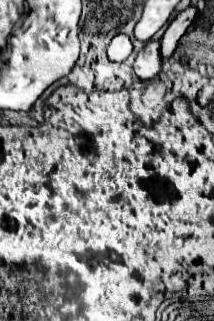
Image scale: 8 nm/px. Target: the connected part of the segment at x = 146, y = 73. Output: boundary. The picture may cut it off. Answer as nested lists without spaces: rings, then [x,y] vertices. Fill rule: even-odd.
[[[148,41],[144,45],[144,49],[136,55],[134,61],[134,73],[138,79],[148,81],[152,77],[156,77],[162,71],[162,59],[160,59],[160,43],[158,41]]]

